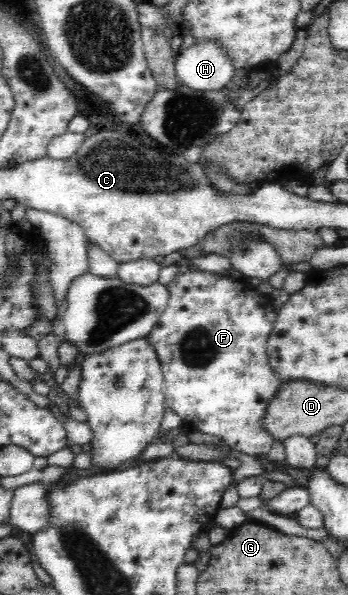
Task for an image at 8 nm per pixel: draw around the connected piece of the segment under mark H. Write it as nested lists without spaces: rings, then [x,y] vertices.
[[[215,40],[195,42],[179,53],[174,62],[178,82],[197,92],[221,90],[233,77],[231,56],[227,56]]]

